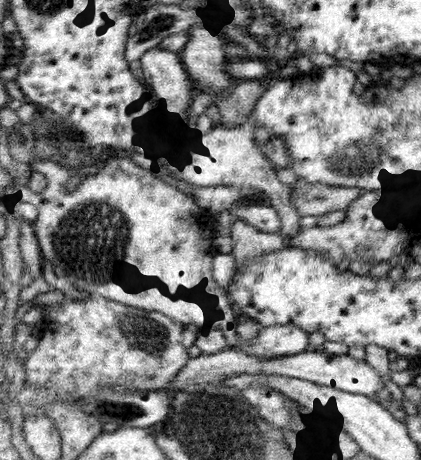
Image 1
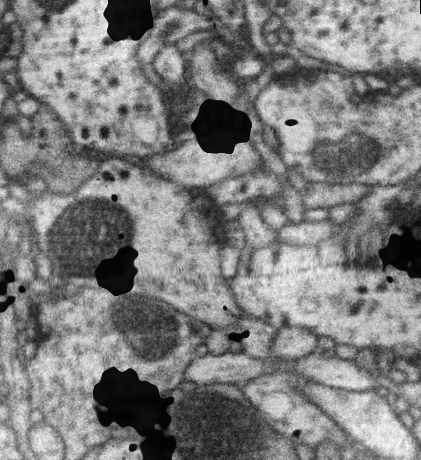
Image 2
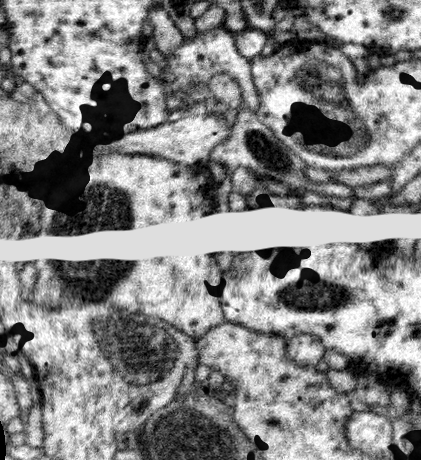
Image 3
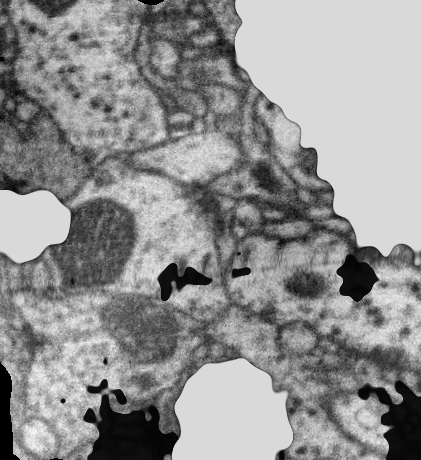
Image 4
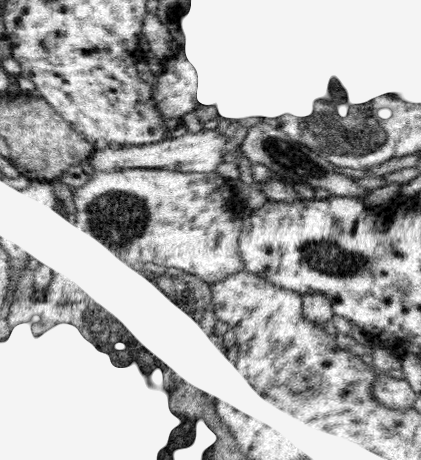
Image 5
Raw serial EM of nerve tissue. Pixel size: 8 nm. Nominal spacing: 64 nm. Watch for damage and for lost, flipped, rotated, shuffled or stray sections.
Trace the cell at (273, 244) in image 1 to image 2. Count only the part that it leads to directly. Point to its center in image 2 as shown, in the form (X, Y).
(257, 235)

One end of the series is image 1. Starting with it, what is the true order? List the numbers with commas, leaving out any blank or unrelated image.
1, 2, 4, 3, 5

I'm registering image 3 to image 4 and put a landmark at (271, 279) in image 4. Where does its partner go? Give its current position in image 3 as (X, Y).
(269, 293)

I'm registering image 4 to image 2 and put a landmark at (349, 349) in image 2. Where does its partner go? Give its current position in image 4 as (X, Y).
(349, 351)

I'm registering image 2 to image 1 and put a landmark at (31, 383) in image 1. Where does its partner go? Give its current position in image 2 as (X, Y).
(35, 390)

